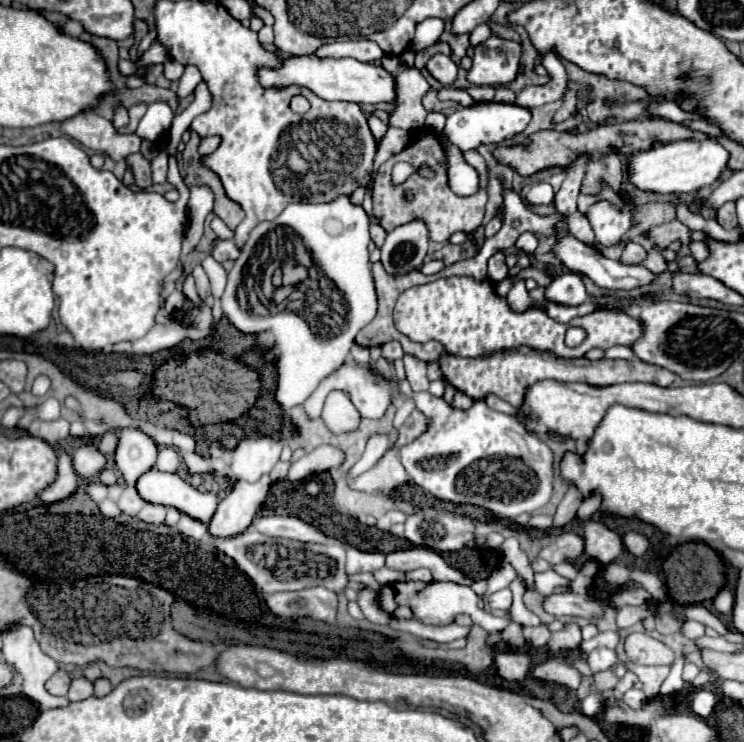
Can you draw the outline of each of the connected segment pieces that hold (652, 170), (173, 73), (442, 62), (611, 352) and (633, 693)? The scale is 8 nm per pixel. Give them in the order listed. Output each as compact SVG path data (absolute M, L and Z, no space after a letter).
M676 141L666 143L628 159L628 183L640 191L650 193L694 193L696 189L714 183L728 163L728 151L716 141Z
M170 59L170 61L164 63L164 77L166 77L168 81L178 81L178 79L182 77L182 73L184 73L184 67L178 65L178 61Z
M434 55L426 63L426 69L442 85L452 85L458 79L458 65L448 55Z
M616 345L616 347L610 347L610 349L606 351L606 357L608 357L608 359L632 359L632 357L634 357L634 349Z
M630 689L630 691L626 691L626 695L624 695L624 703L630 705L632 709L642 709L642 705L646 703L646 695L644 695L642 691Z

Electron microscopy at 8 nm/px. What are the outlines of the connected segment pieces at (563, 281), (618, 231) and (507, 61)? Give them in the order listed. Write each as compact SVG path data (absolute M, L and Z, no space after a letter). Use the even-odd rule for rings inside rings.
M564 273L558 275L548 287L546 287L546 297L554 303L562 305L580 305L588 299L586 285L582 275L578 273Z
M600 201L588 209L588 221L600 243L614 245L630 229L632 219L634 219L632 215L634 205L628 201L626 207L628 211L616 211L608 201Z
M490 37L478 47L474 47L474 65L468 71L468 81L472 85L510 85L518 75L518 65L524 53L522 45L516 41L506 41L500 37Z

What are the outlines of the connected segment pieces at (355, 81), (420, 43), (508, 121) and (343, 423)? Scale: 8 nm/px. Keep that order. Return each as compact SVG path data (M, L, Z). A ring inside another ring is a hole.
M304 55L304 57L292 57L284 59L284 65L274 71L274 69L260 69L258 73L260 83L264 87L288 87L292 83L304 85L310 91L314 91L318 97L326 101L352 101L352 103L394 103L396 101L396 81L394 75L388 73L384 67L378 67L374 63L360 63L356 59L320 59L316 55Z
M426 19L416 27L416 37L412 41L414 51L422 51L438 41L438 37L444 31L444 21L442 19Z
M476 103L470 107L460 107L452 115L446 117L444 135L450 143L454 143L460 151L478 149L480 145L500 145L514 135L520 135L530 121L530 111L518 105L504 105L504 103Z
M332 391L328 395L328 399L324 403L324 409L322 409L322 417L324 417L326 425L330 427L330 431L334 431L334 433L350 431L360 421L358 411L354 409L348 395L342 393L342 391Z

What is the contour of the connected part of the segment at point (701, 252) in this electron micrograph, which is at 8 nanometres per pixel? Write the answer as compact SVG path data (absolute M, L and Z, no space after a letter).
M692 231L692 241L690 241L690 255L696 259L696 261L704 261L708 257L708 247L704 243L704 237L700 231Z

